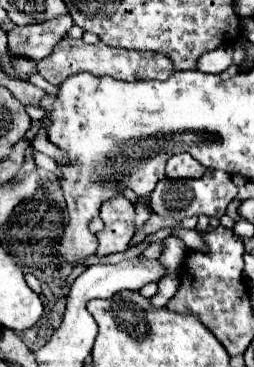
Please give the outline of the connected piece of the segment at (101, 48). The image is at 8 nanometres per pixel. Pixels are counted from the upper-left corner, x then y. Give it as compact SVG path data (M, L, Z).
M60 39L54 51L38 63L38 73L52 85L60 85L66 77L76 75L80 71L88 71L98 77L110 75L122 81L146 81L146 79L168 79L176 69L174 69L174 63L162 53L108 47L102 41L98 41L96 45L88 45L82 39Z

